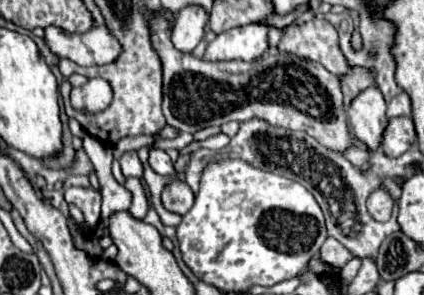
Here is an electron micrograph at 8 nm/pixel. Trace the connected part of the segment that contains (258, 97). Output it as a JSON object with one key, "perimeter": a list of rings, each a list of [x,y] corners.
{"perimeter":[[[161,17],[151,19],[151,39],[153,45],[159,51],[159,57],[163,61],[163,115],[167,119],[167,125],[185,131],[195,133],[199,129],[211,127],[211,125],[223,125],[229,121],[251,121],[259,119],[273,127],[285,127],[293,131],[305,131],[311,137],[315,137],[321,145],[341,153],[347,147],[351,147],[351,137],[347,131],[347,115],[343,111],[343,93],[339,79],[331,75],[323,65],[317,61],[301,59],[289,53],[279,53],[277,47],[267,49],[263,57],[243,63],[243,61],[203,61],[193,55],[179,53],[169,39],[169,27]]]}

